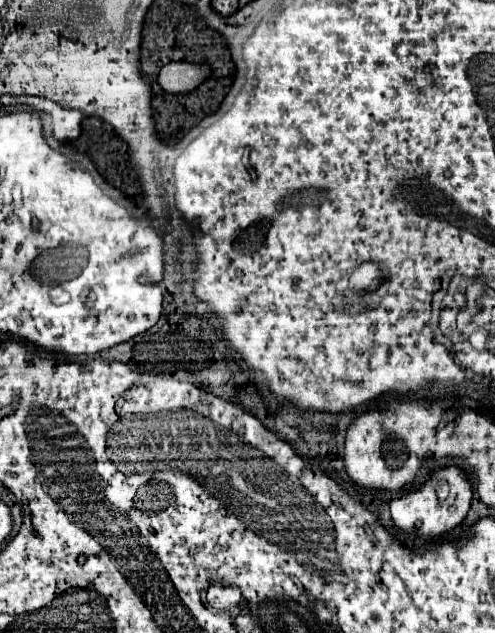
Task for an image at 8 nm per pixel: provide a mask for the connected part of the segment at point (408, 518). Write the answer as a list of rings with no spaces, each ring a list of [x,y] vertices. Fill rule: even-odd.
[[[446,466],[438,472],[434,472],[434,476],[422,488],[414,490],[402,498],[392,500],[390,514],[392,514],[392,522],[394,522],[396,530],[400,530],[404,534],[416,534],[426,540],[434,540],[436,536],[442,536],[448,530],[454,530],[466,518],[466,514],[470,510],[470,500],[472,500],[472,486],[470,486],[466,474],[456,466]],[[440,482],[446,482],[450,486],[446,500],[440,500],[436,494],[436,488]]]

